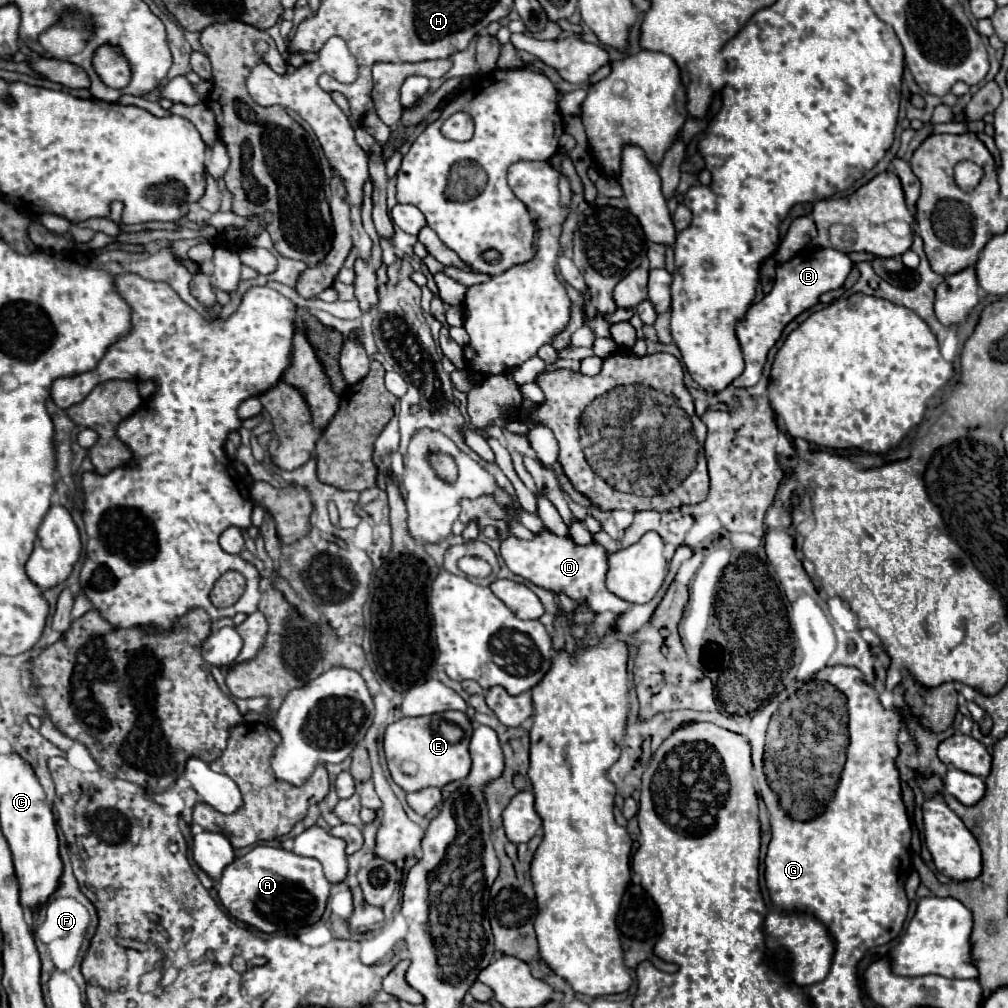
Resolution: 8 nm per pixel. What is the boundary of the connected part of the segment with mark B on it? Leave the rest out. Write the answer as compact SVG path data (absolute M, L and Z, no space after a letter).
M806 249L806 251L800 251L796 257L792 257L790 261L778 265L772 291L760 303L754 303L748 309L744 321L740 321L736 327L736 335L738 335L738 341L742 347L746 367L744 367L744 373L734 379L732 385L734 387L756 385L758 379L762 377L762 367L766 363L766 355L774 347L774 343L780 339L782 329L794 317L798 317L802 311L814 307L822 293L842 287L846 277L850 275L852 267L854 265L848 259L848 255L842 251L836 251L836 249Z

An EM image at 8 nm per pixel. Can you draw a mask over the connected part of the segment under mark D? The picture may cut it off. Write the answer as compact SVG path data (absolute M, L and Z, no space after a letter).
M546 531L546 533L536 535L532 541L522 541L518 537L506 537L502 541L502 557L512 573L532 581L534 585L540 585L552 593L564 591L574 601L586 601L588 607L598 613L602 611L620 613L618 597L612 595L604 583L606 571L608 571L606 549L598 543L580 547L572 539L562 539Z

